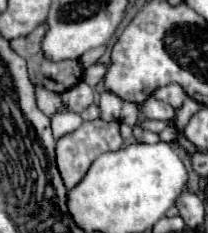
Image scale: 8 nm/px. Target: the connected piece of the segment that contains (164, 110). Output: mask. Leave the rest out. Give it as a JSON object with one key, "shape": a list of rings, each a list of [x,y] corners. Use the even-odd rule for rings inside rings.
{"shape":[[[148,97],[148,99],[142,103],[142,113],[140,113],[140,117],[170,121],[170,119],[174,117],[174,113],[176,113],[176,109],[170,107],[168,103],[162,103],[162,101],[156,101],[154,97]]]}

